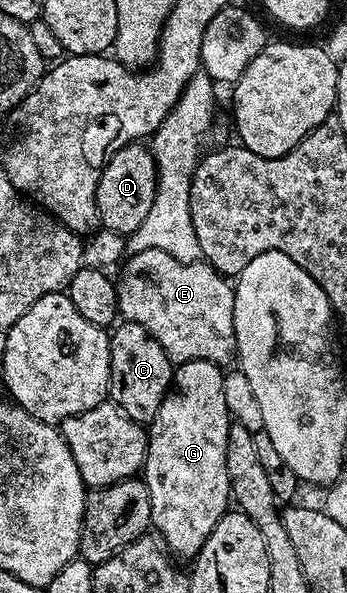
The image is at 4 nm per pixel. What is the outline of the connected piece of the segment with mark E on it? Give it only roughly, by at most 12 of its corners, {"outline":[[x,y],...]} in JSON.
{"outline":[[130,253],[120,317],[178,366],[236,359],[228,277]]}

